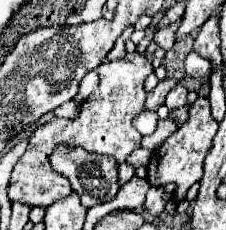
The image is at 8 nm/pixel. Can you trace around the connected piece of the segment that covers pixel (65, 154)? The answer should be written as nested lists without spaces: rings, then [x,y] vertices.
[[[62,143],[50,155],[50,165],[54,171],[58,171],[60,175],[64,175],[70,181],[72,191],[80,195],[82,205],[88,209],[98,203],[106,203],[106,201],[114,199],[118,193],[118,187],[120,187],[118,185],[118,163],[110,155],[88,153],[82,147],[68,147]]]

